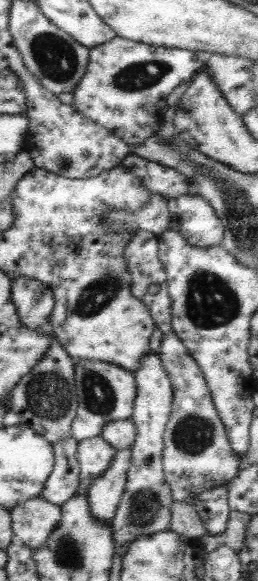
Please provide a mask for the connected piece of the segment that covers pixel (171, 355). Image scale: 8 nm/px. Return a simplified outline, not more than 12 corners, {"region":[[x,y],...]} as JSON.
{"region":[[173,331],[162,471],[173,499],[241,470],[200,366]]}

